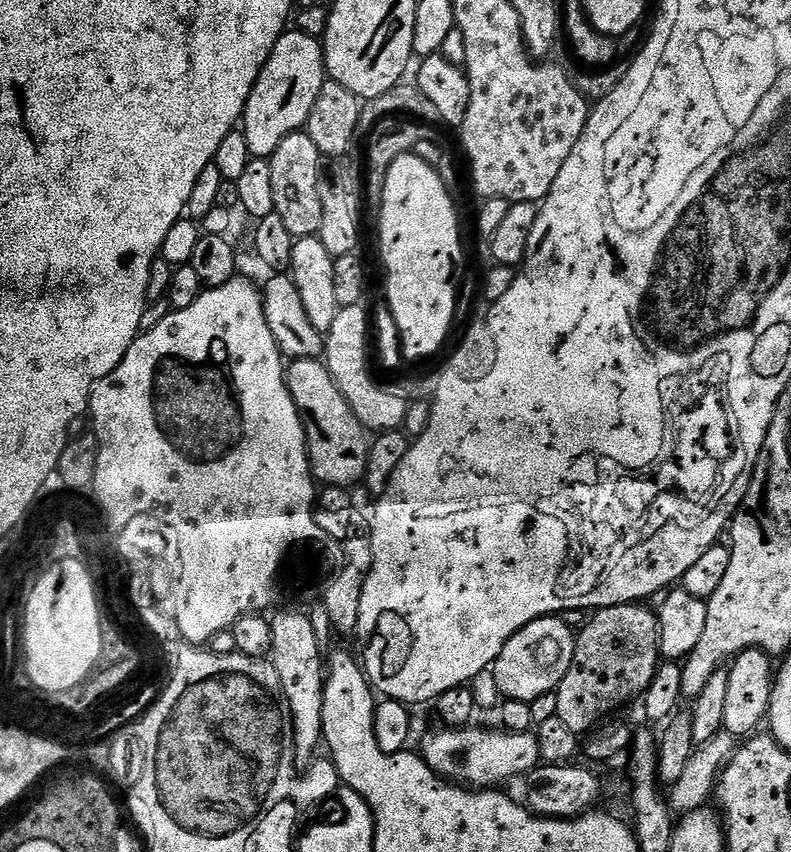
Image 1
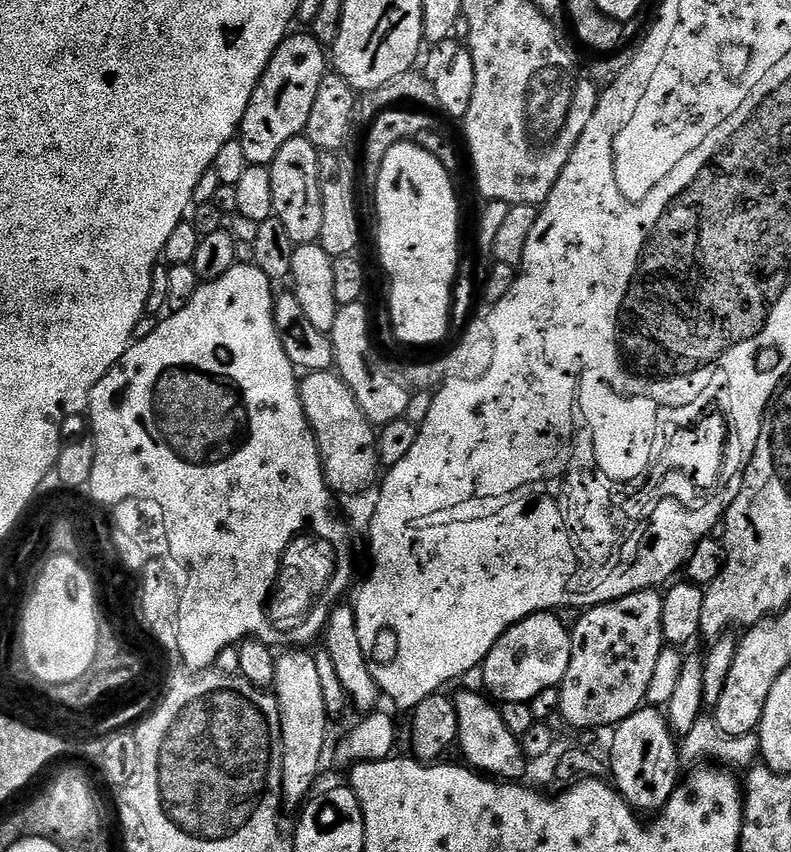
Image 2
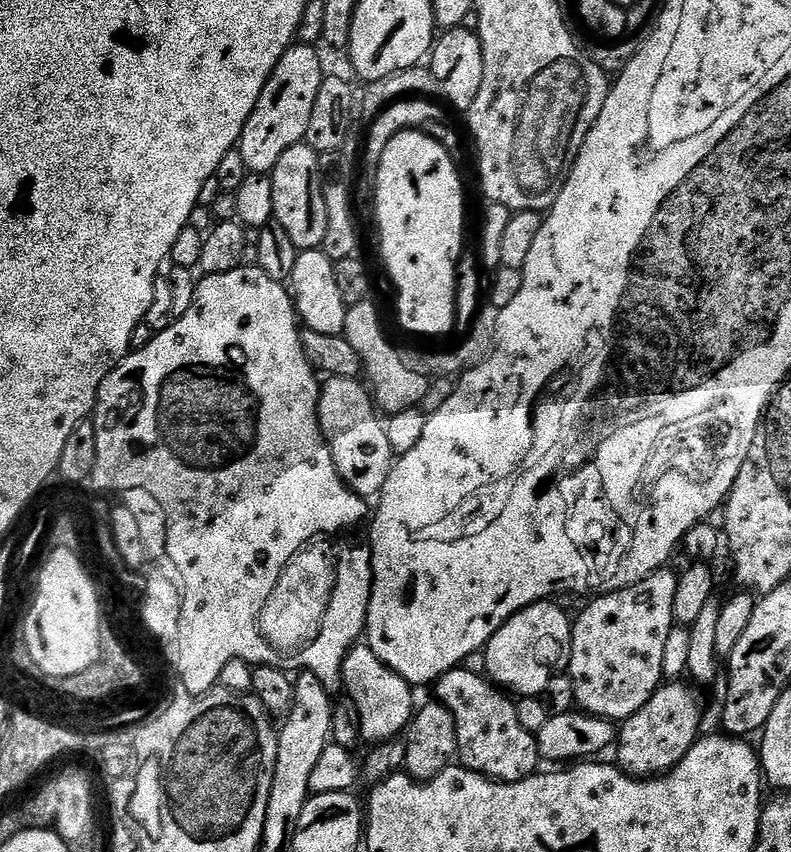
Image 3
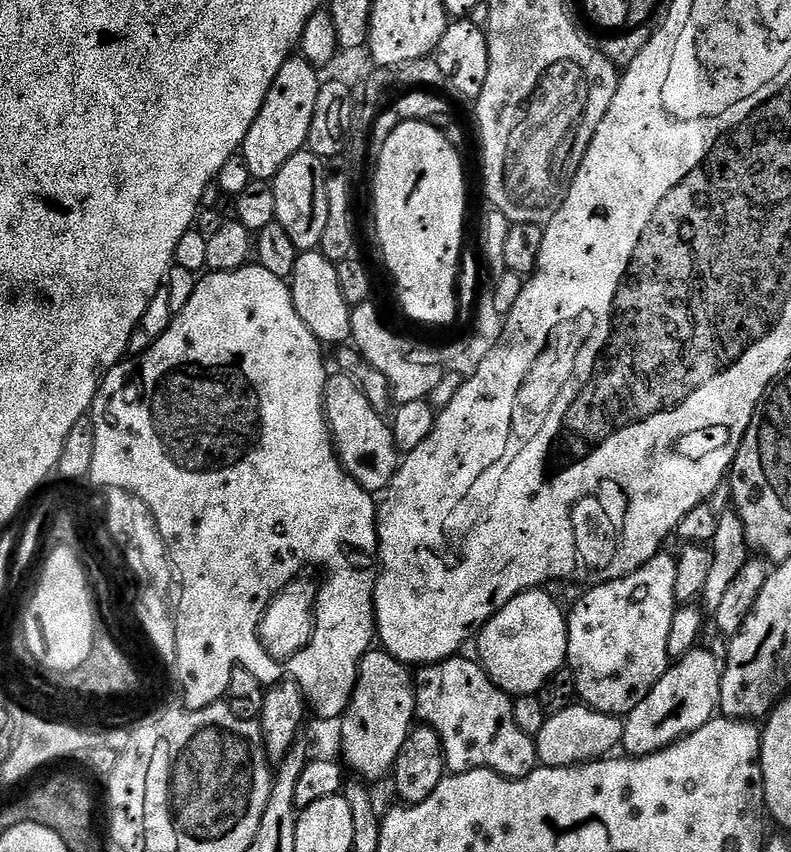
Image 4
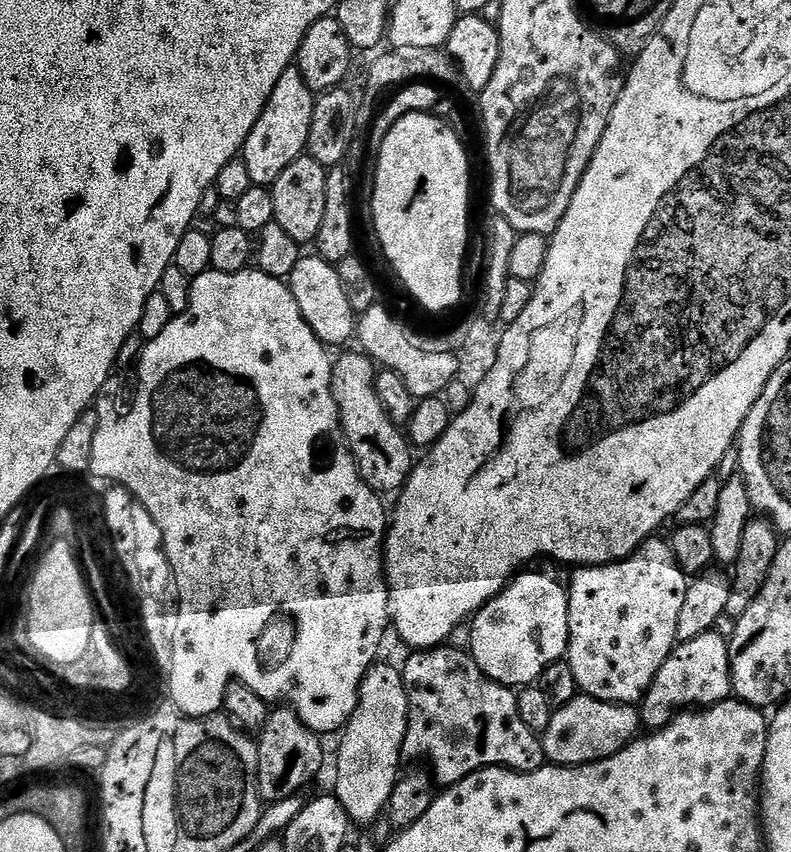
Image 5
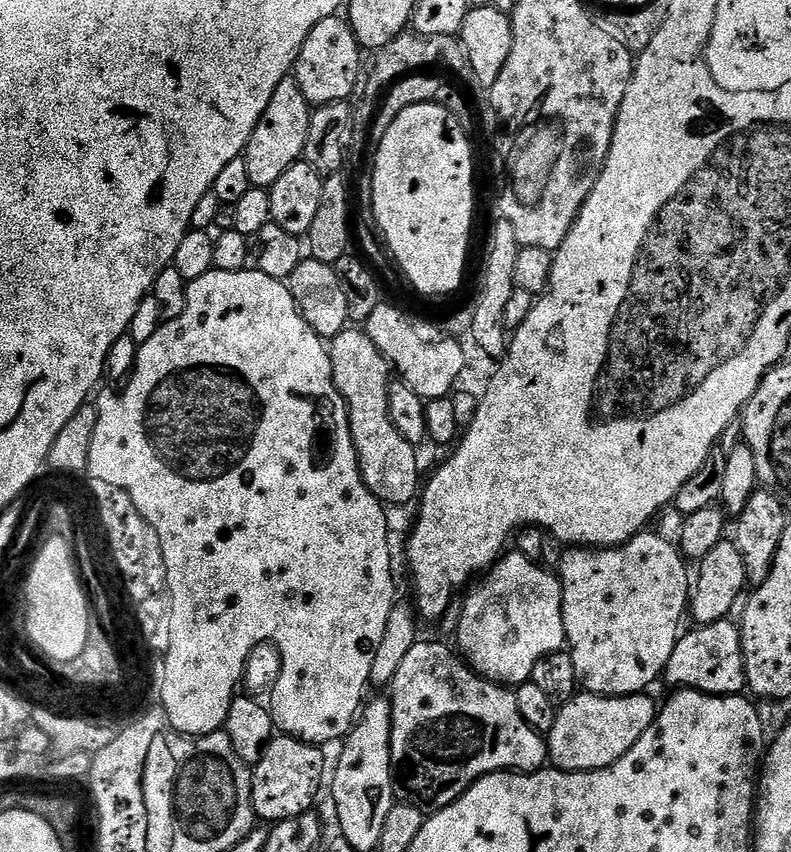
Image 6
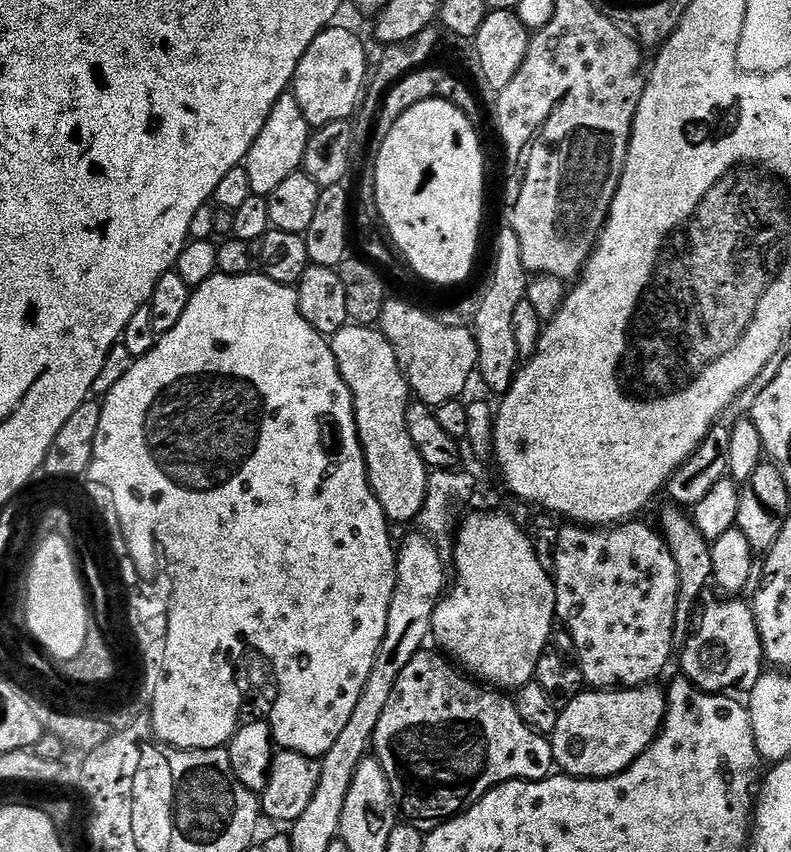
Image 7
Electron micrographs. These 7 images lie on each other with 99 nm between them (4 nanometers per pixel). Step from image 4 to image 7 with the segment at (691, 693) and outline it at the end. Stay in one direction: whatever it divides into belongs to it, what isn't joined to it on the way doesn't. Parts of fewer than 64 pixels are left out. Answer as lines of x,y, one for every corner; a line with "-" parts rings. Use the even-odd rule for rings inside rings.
724,598
721,604
706,609
704,621
701,624
699,621
681,652
684,653
679,653
678,659
683,679
713,694
750,693
766,670
756,615
752,613
751,603
743,604
740,598

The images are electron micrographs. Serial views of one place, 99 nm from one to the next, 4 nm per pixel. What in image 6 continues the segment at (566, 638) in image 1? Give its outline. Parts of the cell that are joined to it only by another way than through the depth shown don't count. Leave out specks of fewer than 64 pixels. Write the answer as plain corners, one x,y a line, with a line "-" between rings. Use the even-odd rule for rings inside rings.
508,550
488,569
479,581
481,584
477,583
467,593
469,596
460,612
460,625
456,628
456,640
460,643
463,659
476,675
491,680
493,684
519,686
531,681
534,666
540,659
565,647
564,589
559,579
544,568
524,557
520,551

